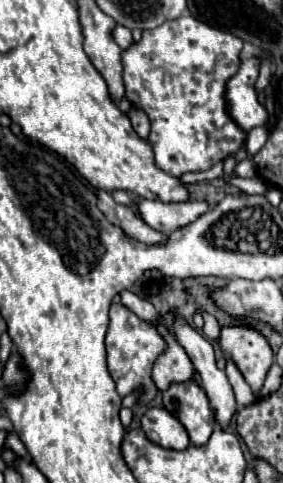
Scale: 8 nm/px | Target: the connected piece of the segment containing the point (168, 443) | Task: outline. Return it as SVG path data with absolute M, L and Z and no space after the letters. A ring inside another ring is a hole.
M149 408L141 418L141 428L147 438L163 448L185 450L189 446L189 436L183 424L171 416L165 408Z

